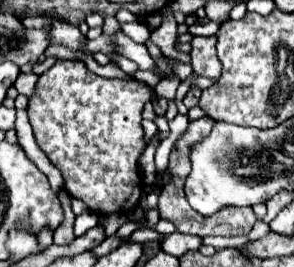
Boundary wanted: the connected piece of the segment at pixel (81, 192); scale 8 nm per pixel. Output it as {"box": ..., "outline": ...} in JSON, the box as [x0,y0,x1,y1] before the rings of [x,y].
{"box":[28,61,150,215],"outline":[[[56,61],[46,73],[40,75],[36,91],[28,105],[30,125],[34,129],[36,143],[48,155],[48,159],[60,169],[64,177],[64,189],[84,201],[90,211],[98,215],[132,211],[140,203],[142,177],[138,171],[138,157],[146,149],[142,129],[142,109],[150,99],[150,87],[140,81],[104,79],[88,71],[82,61]]]}

